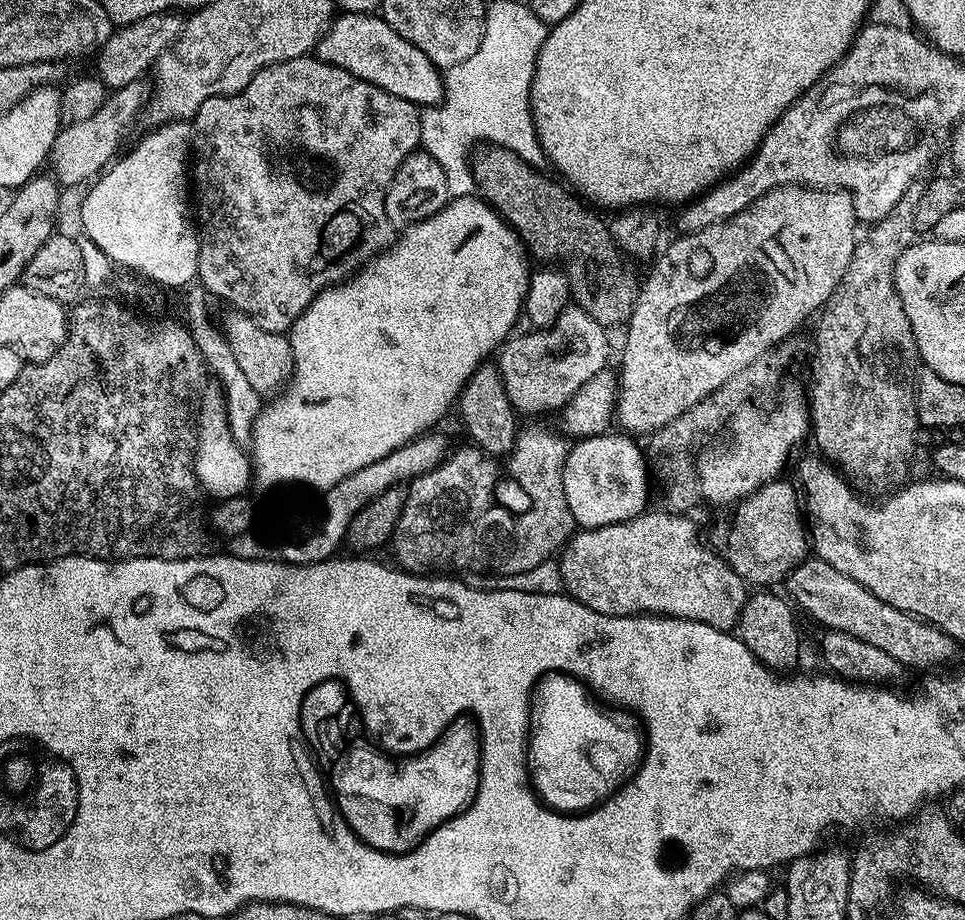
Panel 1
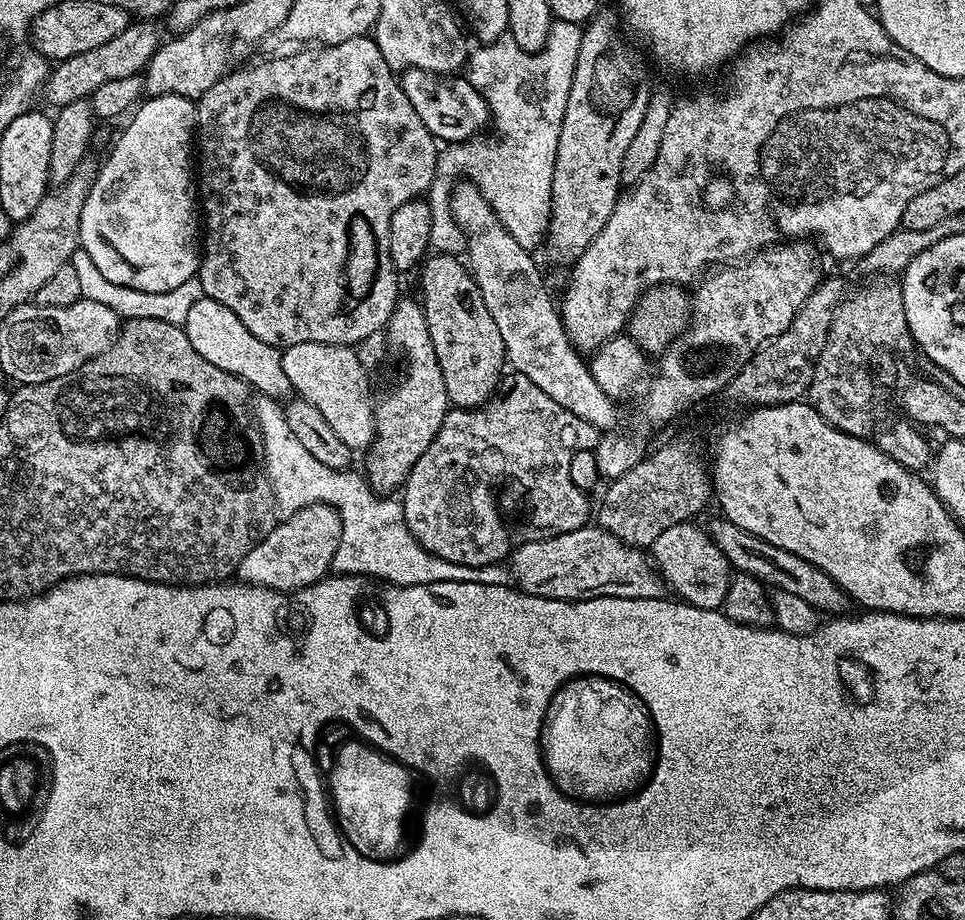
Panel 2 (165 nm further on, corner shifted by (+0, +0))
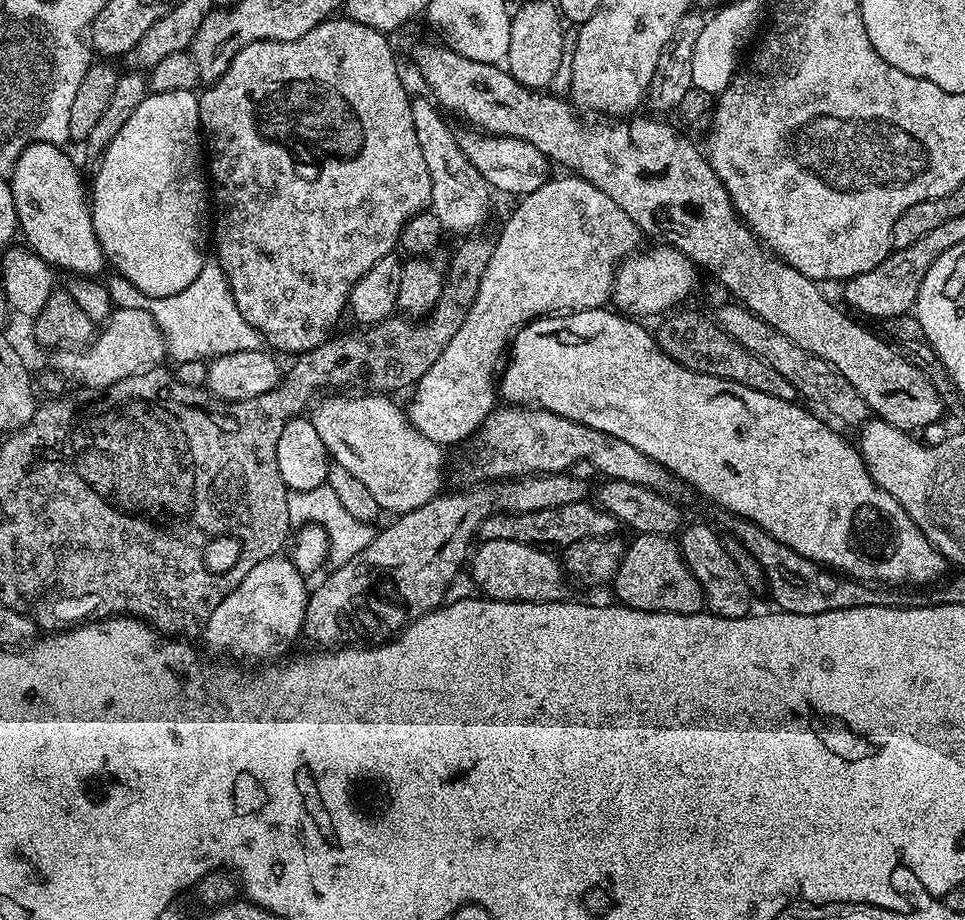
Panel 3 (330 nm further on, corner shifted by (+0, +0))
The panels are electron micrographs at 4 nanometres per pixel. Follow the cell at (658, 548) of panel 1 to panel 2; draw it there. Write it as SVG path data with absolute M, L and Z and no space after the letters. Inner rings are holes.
M585 526L545 540L519 544L510 553L510 576L521 592L555 600L590 598L654 598L665 595L666 585L651 559L641 549L623 544L599 526Z

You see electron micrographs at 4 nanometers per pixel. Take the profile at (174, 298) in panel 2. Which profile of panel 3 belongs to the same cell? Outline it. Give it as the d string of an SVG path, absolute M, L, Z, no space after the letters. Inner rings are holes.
M206 262L202 270L198 270L198 278L194 278L186 290L178 290L178 294L169 296L142 294L142 290L138 290L125 276L119 274L107 278L106 285L116 308L146 310L146 314L154 318L158 330L164 335L167 355L173 356L177 365L195 360L204 362L235 352L254 352L261 347L260 333L254 330L254 326L250 326L250 322L246 322L246 318L242 318L242 314L238 314L234 294L218 263Z

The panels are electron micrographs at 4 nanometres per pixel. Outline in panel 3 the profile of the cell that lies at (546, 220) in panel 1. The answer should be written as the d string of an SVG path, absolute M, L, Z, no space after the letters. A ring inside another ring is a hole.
M676 310L665 315L659 321L660 329L655 329L654 332L656 343L667 356L674 358L674 362L698 374L710 374L714 378L750 386L750 390L762 390L762 394L770 394L774 398L790 401L797 399L797 390L789 380L782 378L782 374L778 374L778 370L774 370L766 361L760 360L754 354L750 354L750 350L734 342L720 329L720 325L711 315L703 316L700 312L680 311L684 310Z

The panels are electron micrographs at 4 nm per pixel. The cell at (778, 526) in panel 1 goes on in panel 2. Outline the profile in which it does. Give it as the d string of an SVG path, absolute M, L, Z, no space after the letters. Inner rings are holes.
M685 522L670 526L670 530L662 530L662 534L658 534L652 543L650 559L658 569L661 580L671 591L673 588L677 592L673 593L683 603L699 608L723 609L734 569L701 525L699 528L696 522Z

